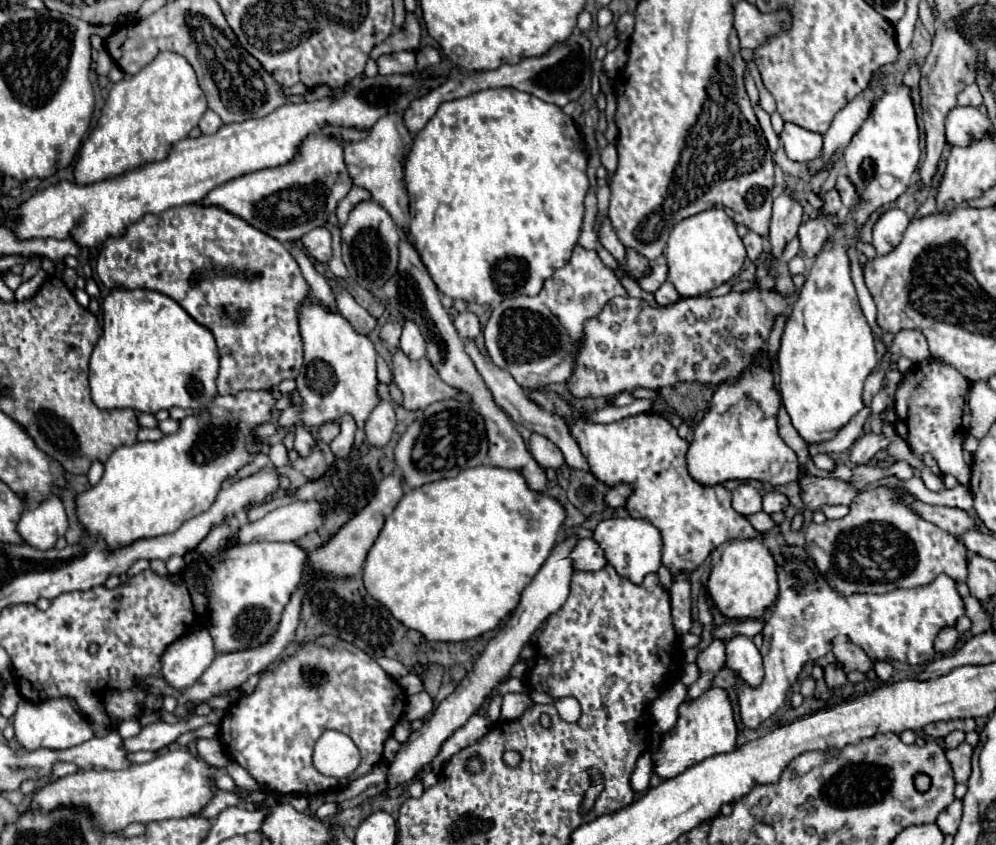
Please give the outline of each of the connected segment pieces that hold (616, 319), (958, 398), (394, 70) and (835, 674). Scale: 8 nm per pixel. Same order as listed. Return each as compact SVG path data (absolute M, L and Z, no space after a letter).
M754 288L750 292L728 292L720 298L684 298L670 306L652 308L638 298L614 298L596 318L588 320L586 334L576 354L576 368L568 380L570 392L576 398L612 398L620 392L630 392L638 386L642 388L664 388L674 386L676 382L702 382L718 386L720 382L734 382L744 366L752 362L752 356L758 356L764 350L764 344L770 336L774 316L782 314L786 308L796 302L796 294L782 298L778 292L762 292Z
M928 358L920 364L916 364L910 374L906 372L902 382L896 388L896 396L894 396L894 410L896 410L896 432L902 436L902 440L906 442L906 446L912 450L914 456L922 458L924 454L932 454L932 458L936 460L938 472L940 474L952 474L956 476L962 484L968 486L968 472L970 468L962 466L962 442L966 438L966 434L970 432L970 408L966 402L966 396L970 394L970 382L950 364L944 364L936 358Z
M394 52L380 56L376 64L378 74L408 74L416 70L416 56L414 52Z
M828 664L824 668L824 678L826 678L826 684L828 684L830 690L838 690L848 682L844 670L840 666L836 666L836 664Z

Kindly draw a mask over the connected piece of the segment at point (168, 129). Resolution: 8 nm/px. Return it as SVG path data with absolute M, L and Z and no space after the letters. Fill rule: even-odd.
M160 52L156 58L146 64L138 74L124 78L116 82L108 94L108 100L102 108L102 116L98 118L96 128L90 132L88 140L84 142L76 166L74 166L74 176L78 184L94 184L100 180L116 178L124 172L136 170L144 164L150 162L160 162L168 156L172 144L180 142L190 134L192 128L198 126L202 114L208 110L206 96L198 84L194 68L188 64L188 60L176 52Z

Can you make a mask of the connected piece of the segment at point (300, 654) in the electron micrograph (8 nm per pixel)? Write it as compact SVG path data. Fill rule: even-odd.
M320 636L314 642L304 644L292 658L282 662L276 672L264 674L252 694L244 694L238 704L234 704L220 722L220 738L226 746L226 752L246 768L260 786L266 786L278 794L302 794L316 796L322 792L336 790L348 782L368 774L372 766L382 760L382 750L386 738L392 734L392 728L398 724L404 712L406 692L402 686L392 680L366 652L356 646L334 638ZM324 730L338 730L354 740L360 750L360 766L348 778L330 778L320 774L312 764L312 750L316 740Z

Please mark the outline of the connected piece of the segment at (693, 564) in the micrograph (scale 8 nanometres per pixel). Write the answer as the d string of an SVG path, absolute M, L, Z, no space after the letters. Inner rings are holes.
M540 388L524 390L524 394L542 410L558 414L568 422L570 434L588 458L592 474L600 482L608 486L628 482L634 486L632 498L626 502L626 510L632 518L650 520L660 530L662 562L672 570L672 574L686 578L688 572L696 570L726 540L756 536L750 522L746 522L746 518L736 514L732 508L732 494L724 486L702 486L688 474L686 452L690 442L680 438L676 428L664 416L646 412L612 424L594 424L586 418L586 414L576 410L556 392Z

